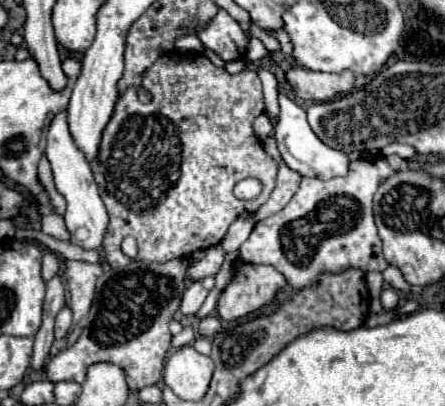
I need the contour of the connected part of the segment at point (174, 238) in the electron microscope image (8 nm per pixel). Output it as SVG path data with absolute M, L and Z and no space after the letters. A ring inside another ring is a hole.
M164 53L148 71L144 71L144 79L142 79L142 87L152 95L150 103L142 103L138 99L138 89L136 87L128 87L124 95L118 97L116 101L116 107L114 107L114 115L110 119L110 123L106 125L104 129L104 135L102 135L102 143L100 143L100 151L98 151L98 157L92 161L92 173L96 177L96 185L100 189L100 197L108 209L108 215L110 215L110 225L108 225L108 235L104 239L104 251L108 251L108 263L110 267L124 267L124 263L130 263L130 257L126 257L120 249L124 237L132 235L136 239L136 245L138 245L138 259L144 259L148 263L166 263L170 259L186 259L190 257L194 251L204 251L212 245L218 245L228 227L244 213L254 213L260 209L260 205L264 205L274 189L274 183L276 183L276 161L264 153L262 149L262 143L260 139L254 135L252 131L252 121L264 111L264 97L262 97L262 83L256 75L256 71L252 71L250 67L246 67L244 71L236 73L236 75L230 75L226 69L218 69L216 65L212 65L212 61L204 55L180 55L180 53ZM246 177L256 177L262 181L264 189L262 189L262 195L254 201L238 201L234 195L232 195L232 189L238 181L246 179Z

